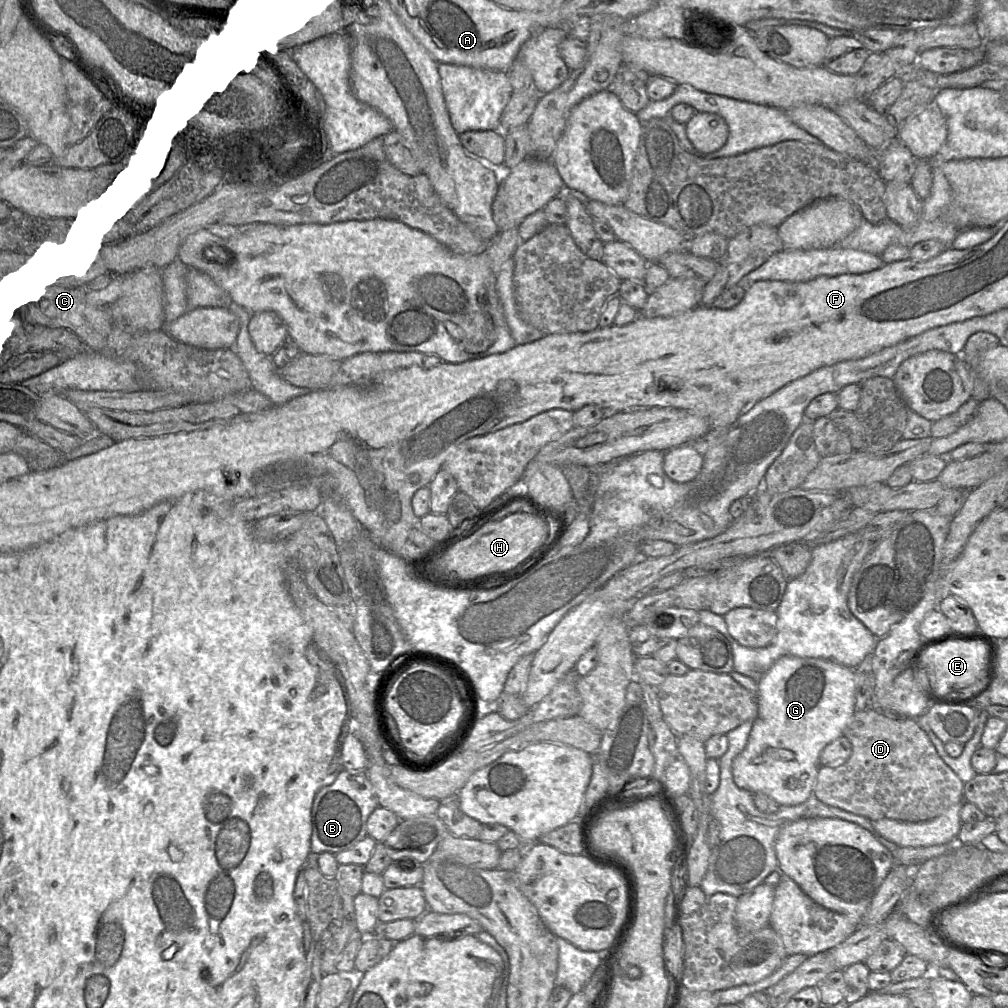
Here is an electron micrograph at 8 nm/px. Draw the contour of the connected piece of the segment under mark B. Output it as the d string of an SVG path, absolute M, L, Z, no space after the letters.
M343 769L332 784L321 788L314 797L310 851L314 854L337 854L352 848L367 835L367 819L377 807L378 798L366 771L349 772Z

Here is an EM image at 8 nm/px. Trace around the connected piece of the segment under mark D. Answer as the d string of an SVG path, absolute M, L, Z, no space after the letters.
M867 707L854 712L843 736L851 743L852 752L849 758L839 765L820 765L818 769L813 794L824 804L871 821L889 818L904 822L924 822L940 816L954 804L965 802L964 783L938 755L917 719L890 715L880 709Z

